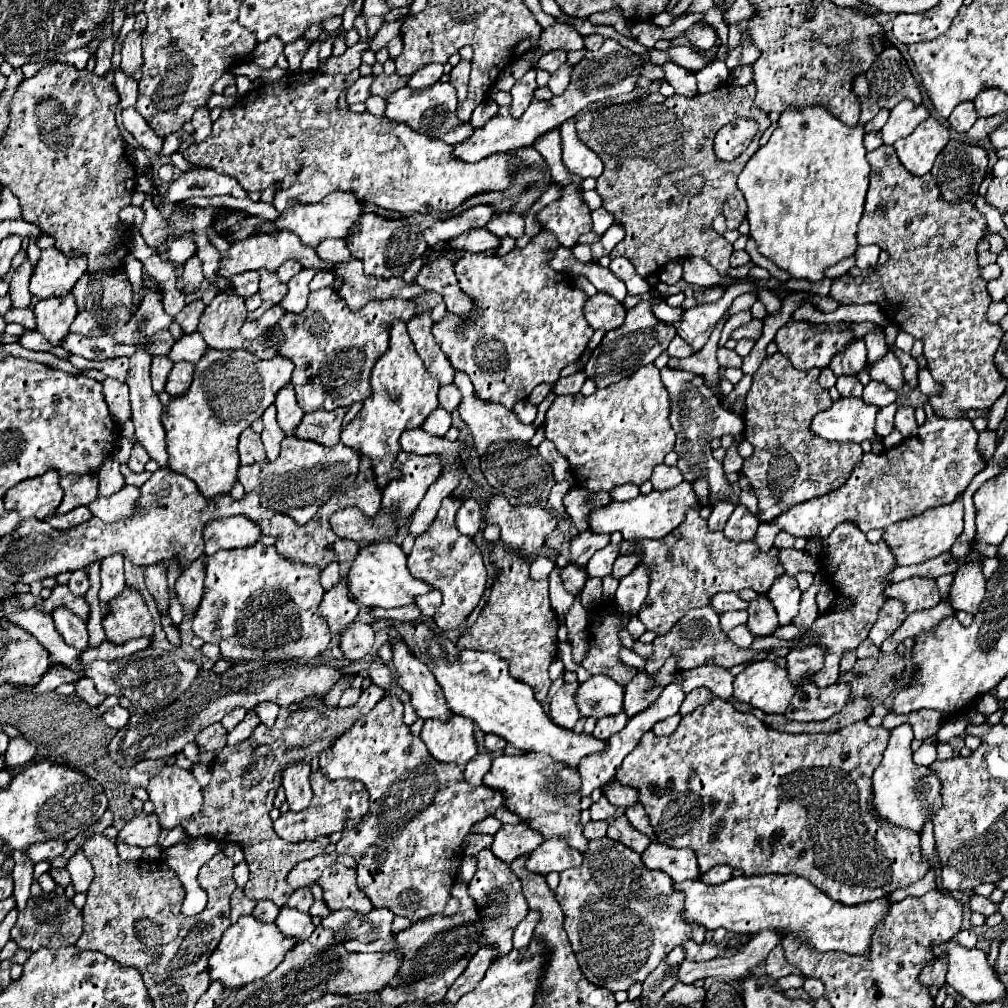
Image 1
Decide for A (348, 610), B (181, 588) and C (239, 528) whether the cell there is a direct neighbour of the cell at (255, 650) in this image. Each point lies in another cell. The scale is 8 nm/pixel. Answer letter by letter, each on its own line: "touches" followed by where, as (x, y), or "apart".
A: touches (322, 616)
B: touches (203, 585)
C: touches (231, 549)

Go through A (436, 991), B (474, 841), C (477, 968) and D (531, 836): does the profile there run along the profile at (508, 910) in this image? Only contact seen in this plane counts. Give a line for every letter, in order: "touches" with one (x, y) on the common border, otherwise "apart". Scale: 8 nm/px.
A: touches (478, 913)
B: touches (481, 850)
C: touches (492, 946)
D: touches (497, 857)

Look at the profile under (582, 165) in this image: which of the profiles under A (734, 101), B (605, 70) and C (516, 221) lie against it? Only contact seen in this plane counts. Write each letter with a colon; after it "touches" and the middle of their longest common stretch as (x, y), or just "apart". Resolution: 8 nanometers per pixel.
A: touches (589, 148)
B: touches (566, 120)
C: apart

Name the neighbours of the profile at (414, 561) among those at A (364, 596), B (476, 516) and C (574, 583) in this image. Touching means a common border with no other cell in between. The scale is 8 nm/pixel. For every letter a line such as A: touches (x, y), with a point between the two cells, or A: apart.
A: touches (417, 577)
B: touches (456, 524)
C: apart

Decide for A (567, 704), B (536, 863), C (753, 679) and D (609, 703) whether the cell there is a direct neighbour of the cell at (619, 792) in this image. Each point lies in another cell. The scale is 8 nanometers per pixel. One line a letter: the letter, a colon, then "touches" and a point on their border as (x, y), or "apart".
A: apart
B: apart
C: apart
D: apart

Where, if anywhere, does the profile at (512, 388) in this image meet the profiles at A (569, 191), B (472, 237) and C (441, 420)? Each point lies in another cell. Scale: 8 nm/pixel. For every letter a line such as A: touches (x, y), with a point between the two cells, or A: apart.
A: touches (553, 234)
B: touches (475, 252)
C: apart

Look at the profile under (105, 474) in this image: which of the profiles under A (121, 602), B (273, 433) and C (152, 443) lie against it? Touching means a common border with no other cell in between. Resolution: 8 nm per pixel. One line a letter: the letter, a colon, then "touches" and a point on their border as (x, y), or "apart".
A: apart
B: apart
C: apart

